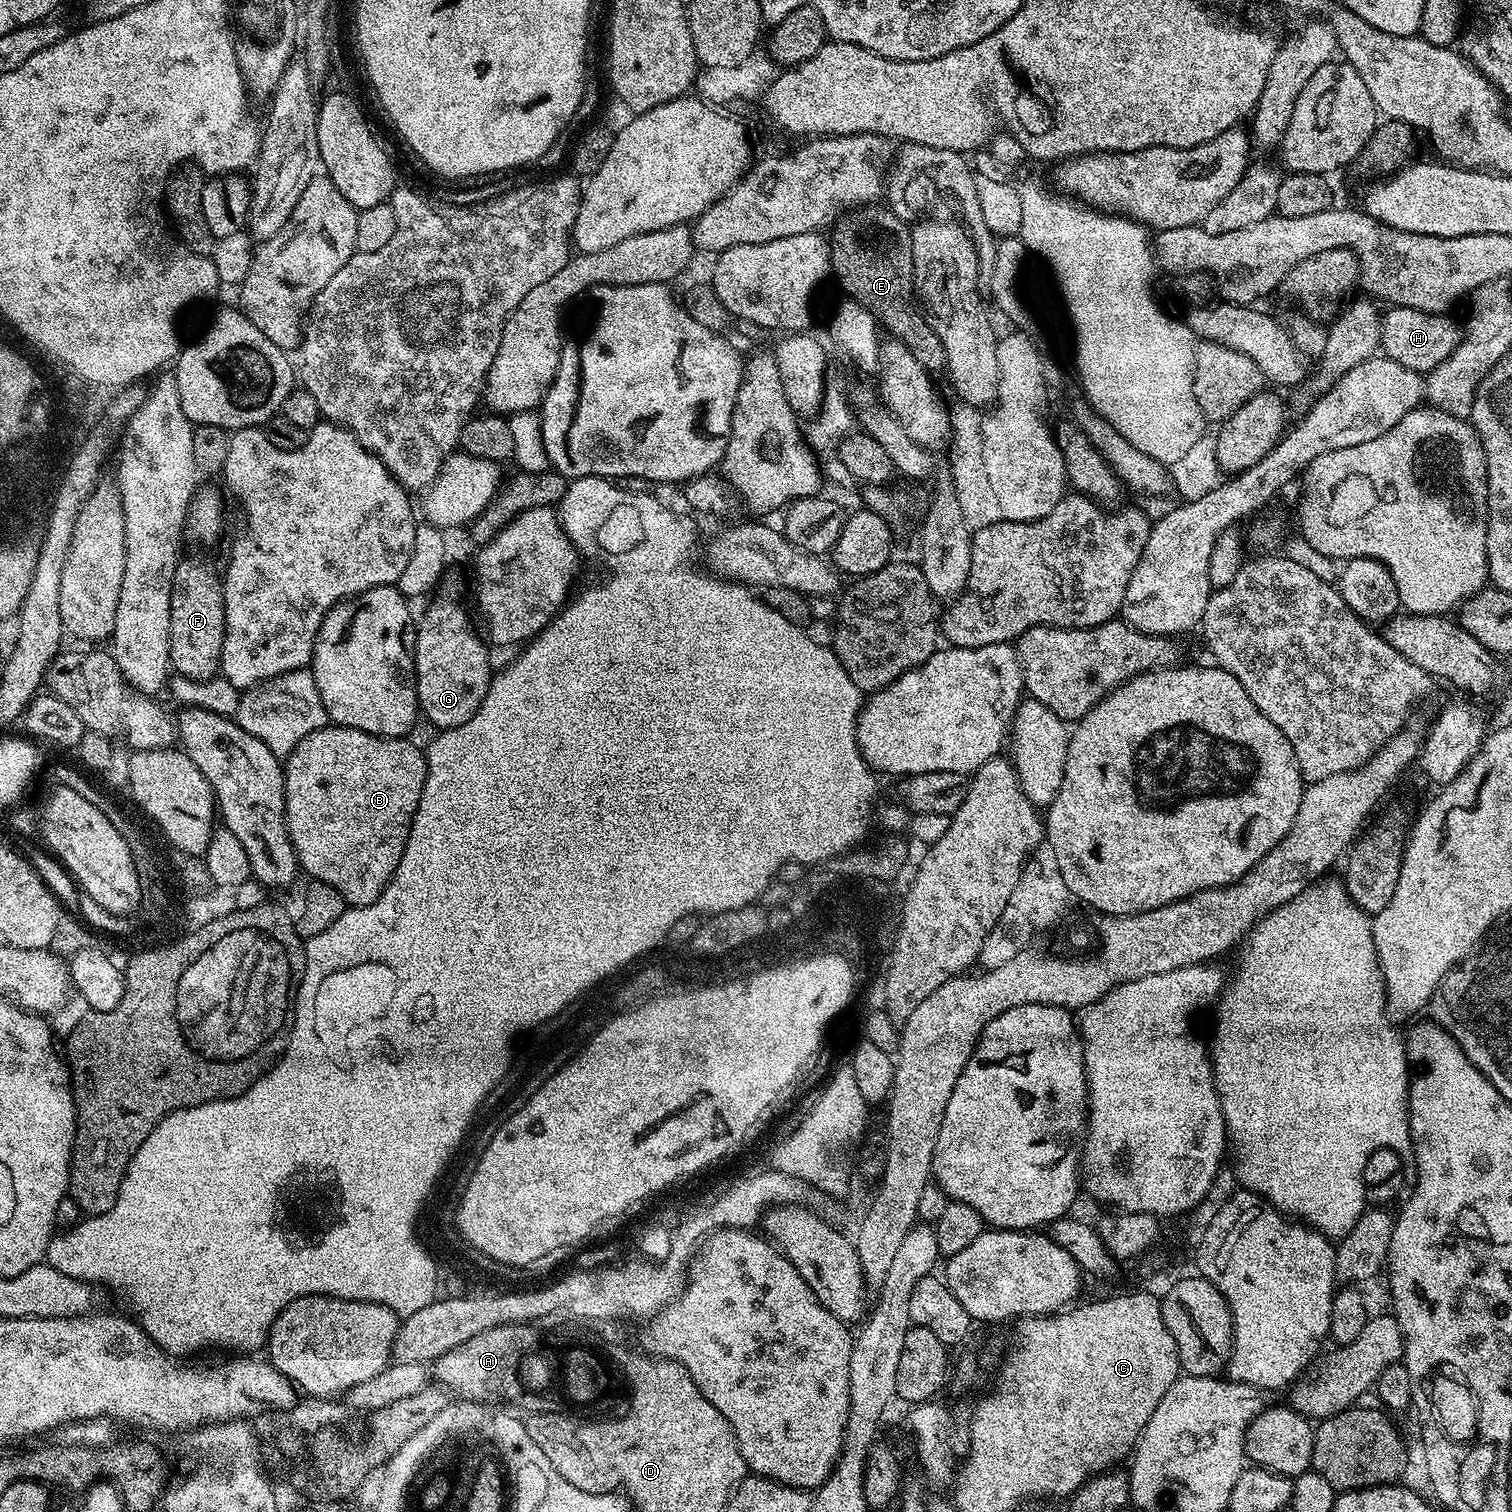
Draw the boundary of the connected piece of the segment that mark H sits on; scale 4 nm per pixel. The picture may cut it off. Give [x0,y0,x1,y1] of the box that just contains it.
[1380,307,1462,374]

